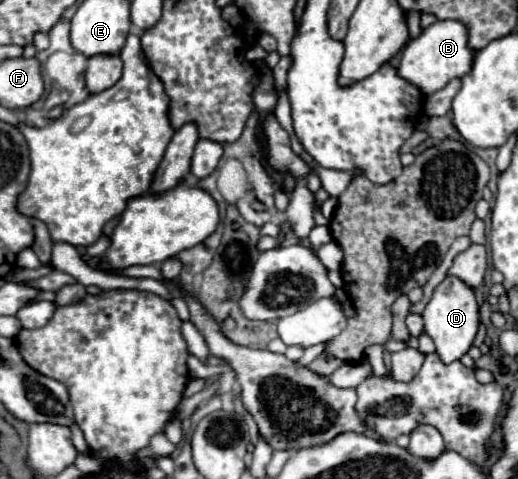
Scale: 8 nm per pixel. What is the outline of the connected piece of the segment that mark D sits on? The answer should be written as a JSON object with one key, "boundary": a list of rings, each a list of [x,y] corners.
{"boundary":[[[447,276],[435,290],[431,300],[423,310],[425,332],[433,338],[437,346],[437,354],[445,364],[459,360],[473,344],[473,338],[479,330],[479,306],[475,298],[475,290],[467,286],[463,280],[455,276]]]}

